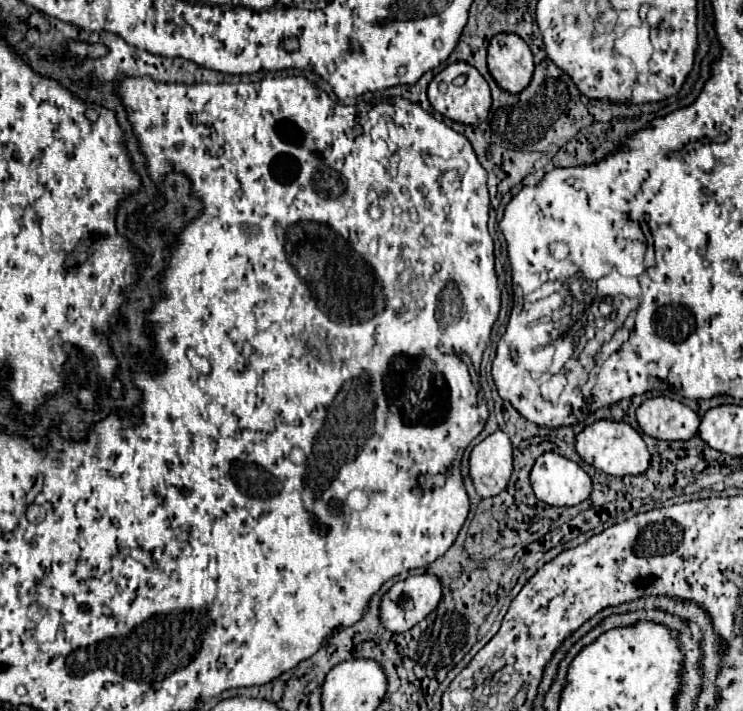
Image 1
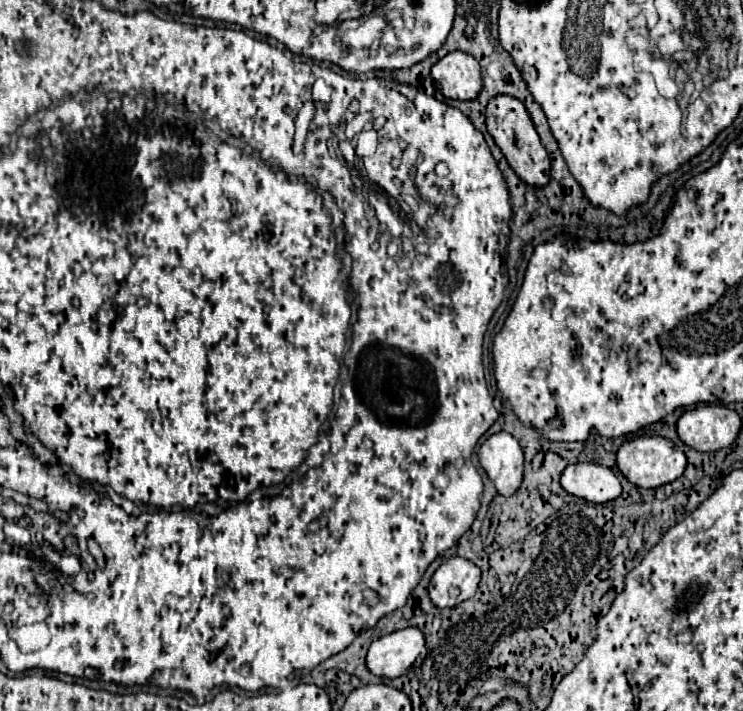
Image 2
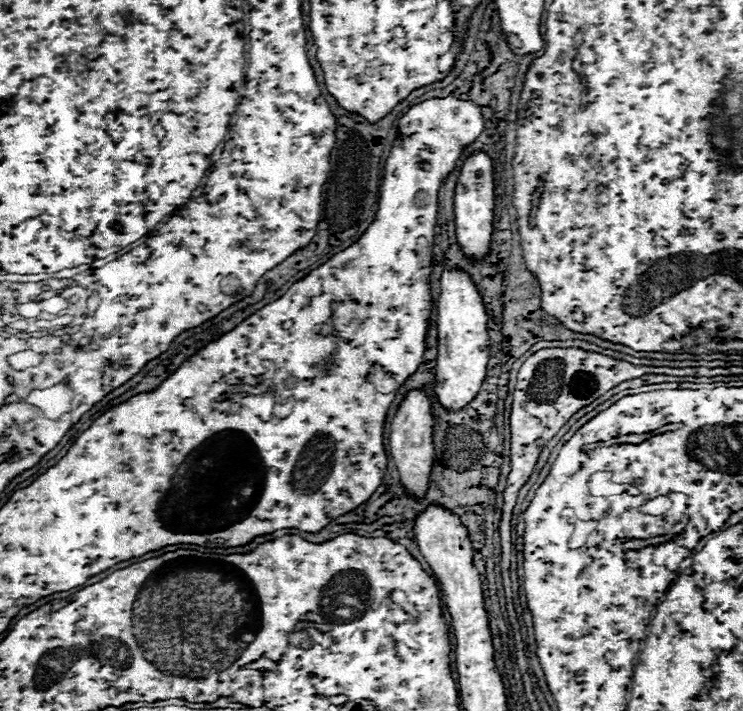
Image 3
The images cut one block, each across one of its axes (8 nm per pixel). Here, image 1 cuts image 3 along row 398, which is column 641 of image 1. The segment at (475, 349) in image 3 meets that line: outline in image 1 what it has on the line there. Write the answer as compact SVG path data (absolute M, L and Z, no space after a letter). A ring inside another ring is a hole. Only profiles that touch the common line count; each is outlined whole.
M598 420L586 426L580 434L574 436L574 448L580 458L594 468L612 474L612 476L626 476L626 474L642 474L650 466L650 454L640 438L640 434L626 422L616 420Z

